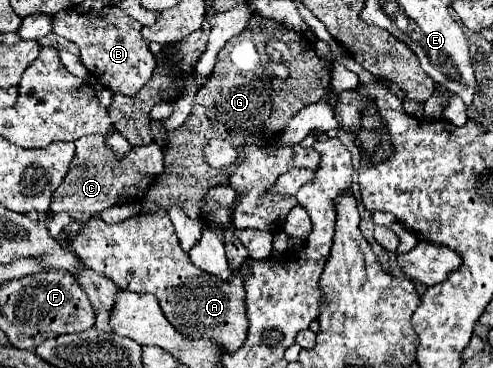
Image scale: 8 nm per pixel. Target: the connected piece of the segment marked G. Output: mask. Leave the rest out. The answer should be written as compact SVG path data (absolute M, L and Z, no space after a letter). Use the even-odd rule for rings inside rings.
M261 17L261 31L255 31L247 27L243 33L235 35L225 43L225 47L217 55L217 63L213 69L215 77L203 85L197 95L193 97L193 109L187 117L187 121L181 125L181 129L169 131L169 145L165 149L165 171L155 179L155 185L149 189L147 197L141 201L141 213L151 213L153 209L165 209L179 205L187 217L197 219L203 207L203 193L211 185L225 185L227 173L213 169L207 165L203 149L205 145L215 137L231 137L231 141L241 141L241 133L245 133L245 141L249 133L255 129L257 123L265 123L263 137L273 137L277 131L281 131L289 119L299 113L305 105L327 101L331 109L337 105L333 99L333 91L327 91L327 81L331 73L331 65L327 59L319 59L315 53L315 47L309 45L307 39L303 39L301 33ZM273 43L289 43L287 53L291 49L299 53L305 49L307 53L307 67L301 63L301 59L291 57L285 61L285 65L291 71L291 77L287 81L279 81L267 75L239 75L239 69L247 73L257 73L261 67L267 65L267 61L273 59ZM231 125L231 129L229 129ZM231 131L231 135L229 135Z

